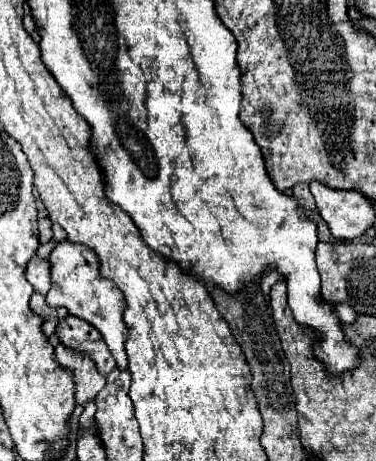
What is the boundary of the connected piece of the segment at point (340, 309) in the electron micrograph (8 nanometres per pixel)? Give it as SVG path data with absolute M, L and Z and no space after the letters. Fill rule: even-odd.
M335 304L335 306L333 306L333 312L335 312L335 316L337 316L343 324L351 324L351 322L355 322L355 318L357 318L357 312L355 312L351 306L347 306L347 304Z

